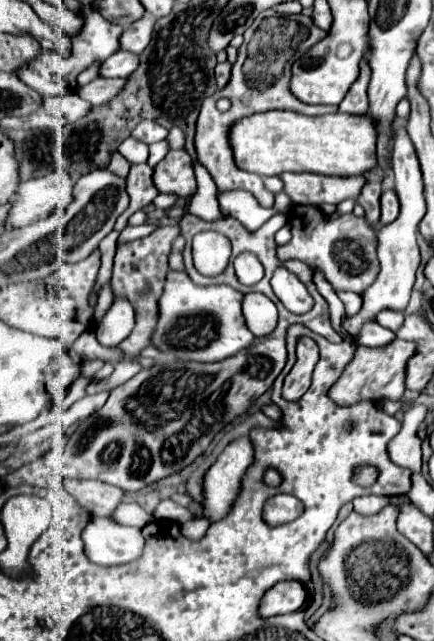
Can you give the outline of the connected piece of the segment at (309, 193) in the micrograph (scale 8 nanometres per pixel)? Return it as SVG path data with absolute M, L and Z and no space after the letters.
M283 173L285 193L299 205L339 205L343 199L357 199L365 177L325 177L317 173Z

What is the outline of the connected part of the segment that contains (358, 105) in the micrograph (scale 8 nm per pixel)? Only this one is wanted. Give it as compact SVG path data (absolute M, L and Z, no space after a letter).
M363 61L361 63L361 75L359 75L359 79L355 81L355 85L349 89L347 97L339 105L341 113L355 113L355 115L367 113L367 107L369 107L369 101L367 101L369 77L371 77L369 65L365 65L365 61Z

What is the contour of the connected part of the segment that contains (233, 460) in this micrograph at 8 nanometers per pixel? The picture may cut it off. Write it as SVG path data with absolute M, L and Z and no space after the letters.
M249 437L231 441L205 475L205 513L213 521L223 519L241 491L247 467L253 463L255 449Z

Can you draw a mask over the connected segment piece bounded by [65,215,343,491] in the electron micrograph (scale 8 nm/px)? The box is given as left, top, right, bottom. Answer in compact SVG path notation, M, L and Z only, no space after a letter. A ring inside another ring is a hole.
M185 215L181 219L181 235L185 237L187 245L183 251L185 259L185 271L189 273L191 281L197 285L211 285L211 283L227 283L239 291L261 291L265 293L279 309L279 323L271 335L253 339L253 343L239 351L237 355L217 361L217 363L197 363L197 361L175 361L175 363L155 363L149 369L141 369L135 377L131 377L127 383L115 387L105 403L103 409L99 409L95 415L89 419L81 421L77 431L71 435L69 445L67 445L67 455L69 455L69 469L65 469L65 477L69 479L97 479L127 491L139 491L159 479L165 479L173 473L179 473L187 465L191 465L213 441L213 437L223 429L223 415L225 415L225 425L237 419L239 415L247 413L247 409L257 401L275 381L275 377L281 373L285 367L287 351L285 351L285 329L293 323L303 323L311 331L321 333L333 343L341 343L341 335L333 329L331 319L329 319L329 305L327 301L319 295L315 283L313 283L313 271L307 269L305 263L297 259L289 259L281 263L275 257L275 233L285 225L285 215L273 215L265 225L261 225L257 231L247 231L237 219L233 217L223 217L215 223L207 223L195 215ZM201 231L217 231L223 233L231 245L233 245L233 255L223 271L223 275L211 277L205 281L201 273L191 263L191 239L195 233ZM241 251L253 251L263 267L265 267L265 277L253 285L245 287L237 281L235 271L233 271L233 259ZM285 265L289 271L297 273L299 279L307 285L315 299L315 307L305 313L305 315L293 315L289 313L281 301L275 297L269 281L273 271Z

